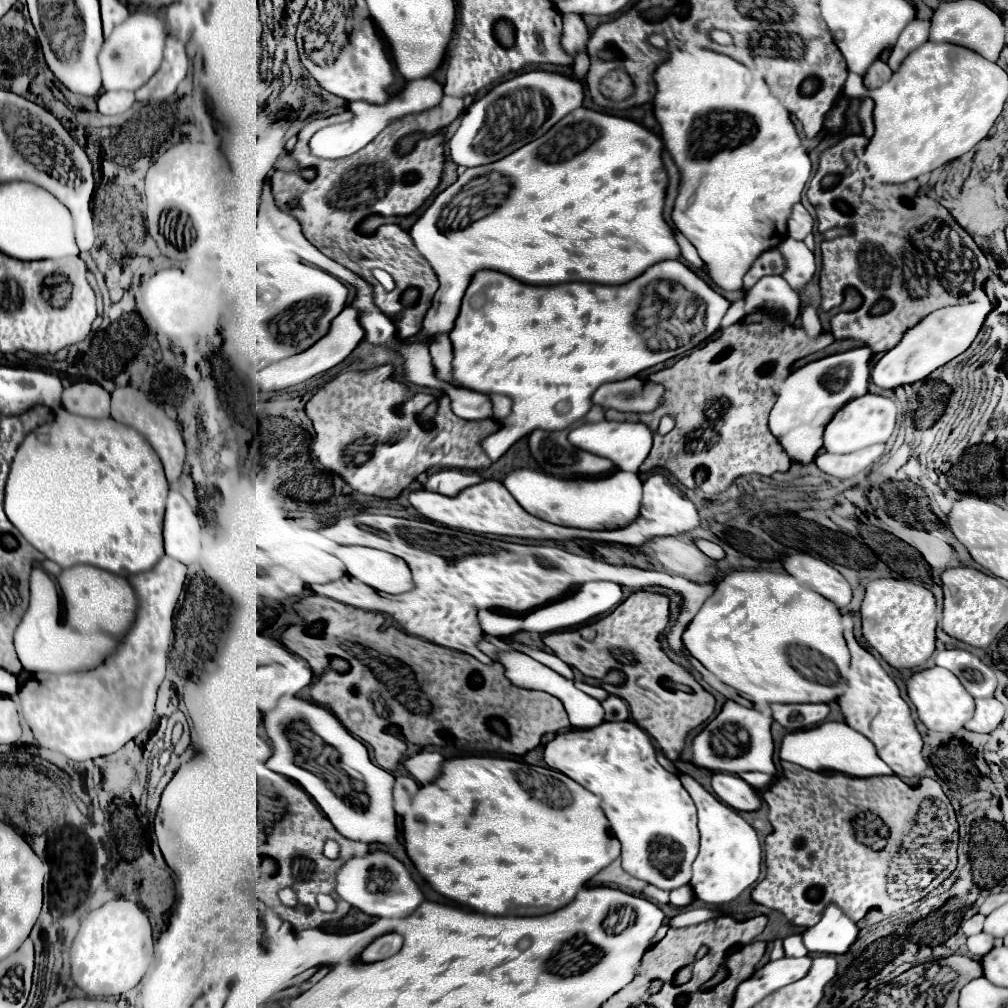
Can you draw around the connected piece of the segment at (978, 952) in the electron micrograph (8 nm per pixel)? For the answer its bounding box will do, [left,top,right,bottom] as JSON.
[968,933,994,957]

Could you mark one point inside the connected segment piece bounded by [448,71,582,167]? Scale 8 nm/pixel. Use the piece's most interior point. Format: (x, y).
(518, 111)

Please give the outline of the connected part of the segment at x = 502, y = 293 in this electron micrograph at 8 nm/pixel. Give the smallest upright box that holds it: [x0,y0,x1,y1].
[450,261,730,473]

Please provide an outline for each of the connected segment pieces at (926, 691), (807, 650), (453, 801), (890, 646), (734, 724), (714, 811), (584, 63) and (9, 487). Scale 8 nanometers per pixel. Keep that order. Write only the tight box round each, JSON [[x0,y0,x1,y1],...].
[[906,667,974,733],[682,569,850,703],[402,757,620,916],[862,579,936,669],[692,701,774,775],[680,775,762,907],[574,53,589,80],[4,409,168,575]]

